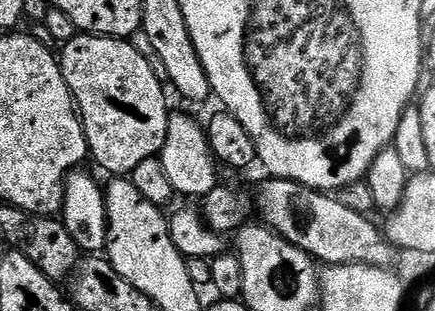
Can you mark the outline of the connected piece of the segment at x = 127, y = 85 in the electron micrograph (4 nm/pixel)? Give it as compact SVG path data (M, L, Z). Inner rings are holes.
M74 35L69 38L70 42L63 47L60 52L60 64L62 74L70 88L70 94L74 97L74 104L78 110L78 115L82 119L82 130L86 132L86 143L89 152L92 154L92 161L99 165L102 169L107 169L108 172L114 173L110 175L130 175L136 167L140 167L140 163L144 163L144 159L152 159L158 157L164 147L164 139L168 135L168 123L170 122L171 114L166 113L166 93L162 90L163 78L160 76L159 70L150 66L150 61L137 49L136 46L130 45L129 40L121 37L100 37L97 35Z

